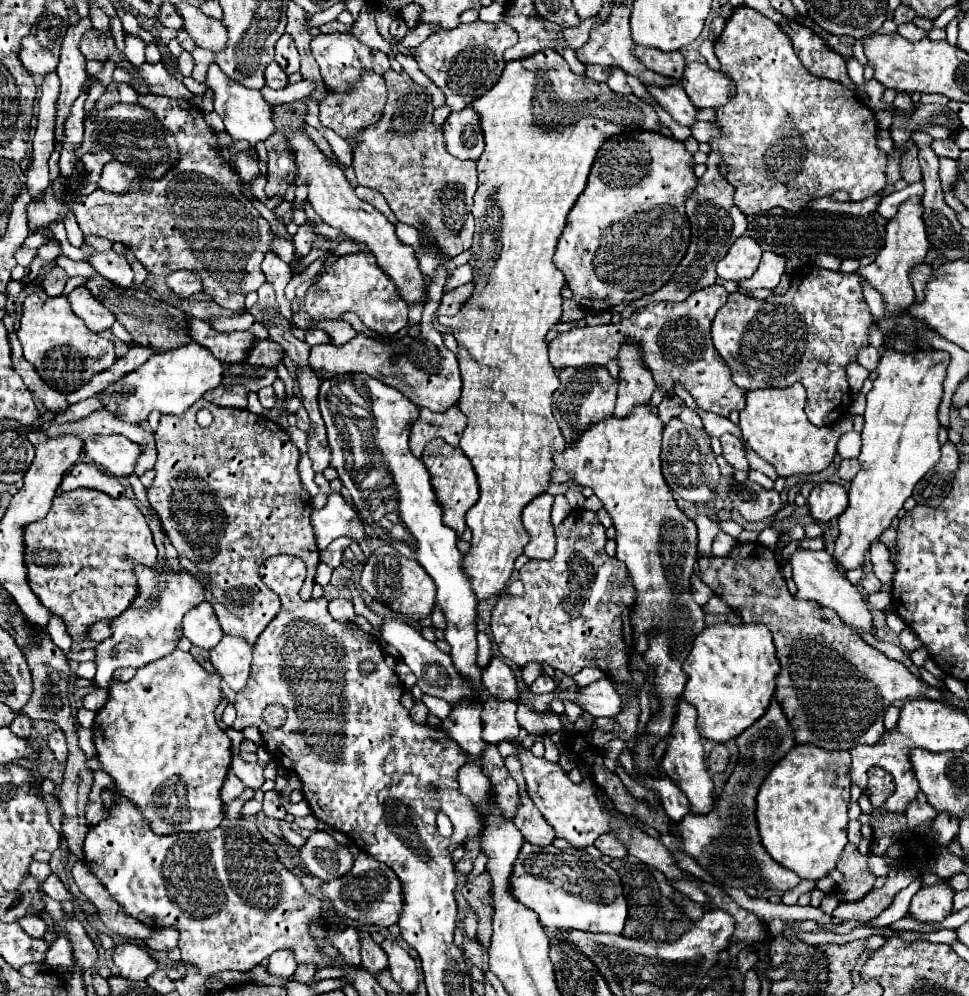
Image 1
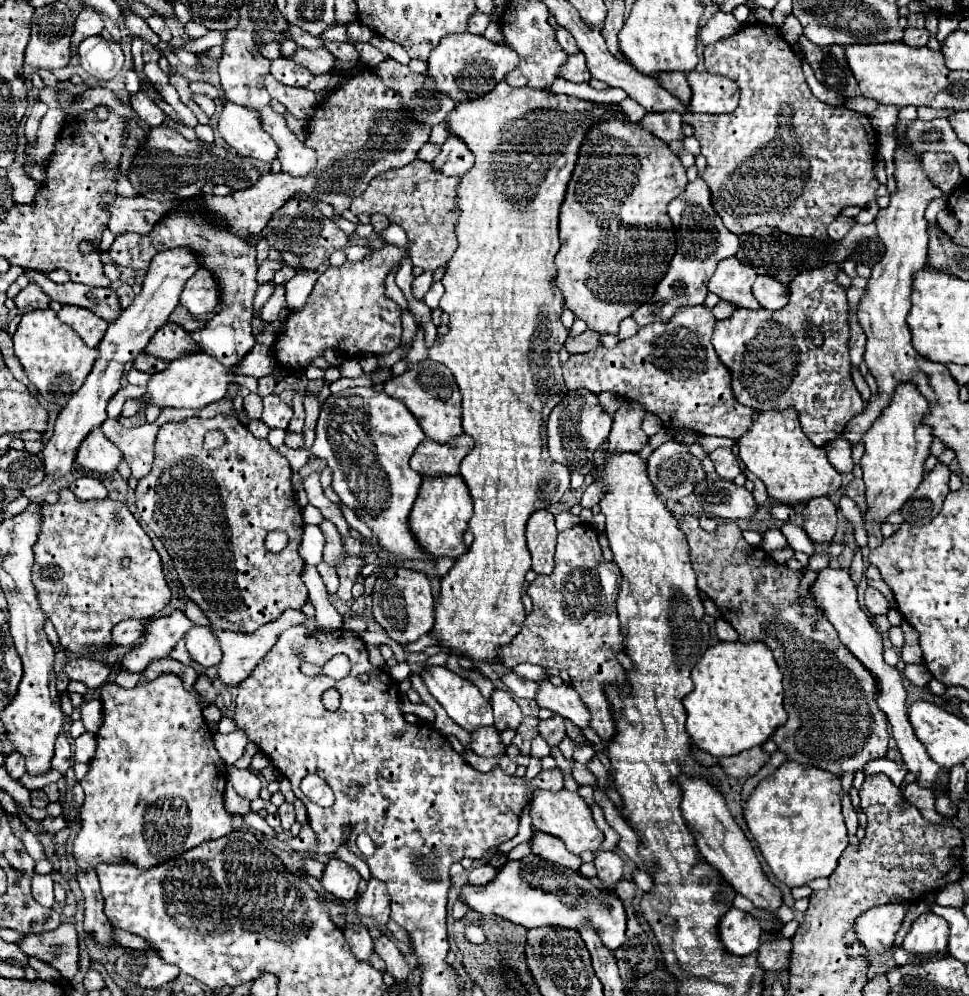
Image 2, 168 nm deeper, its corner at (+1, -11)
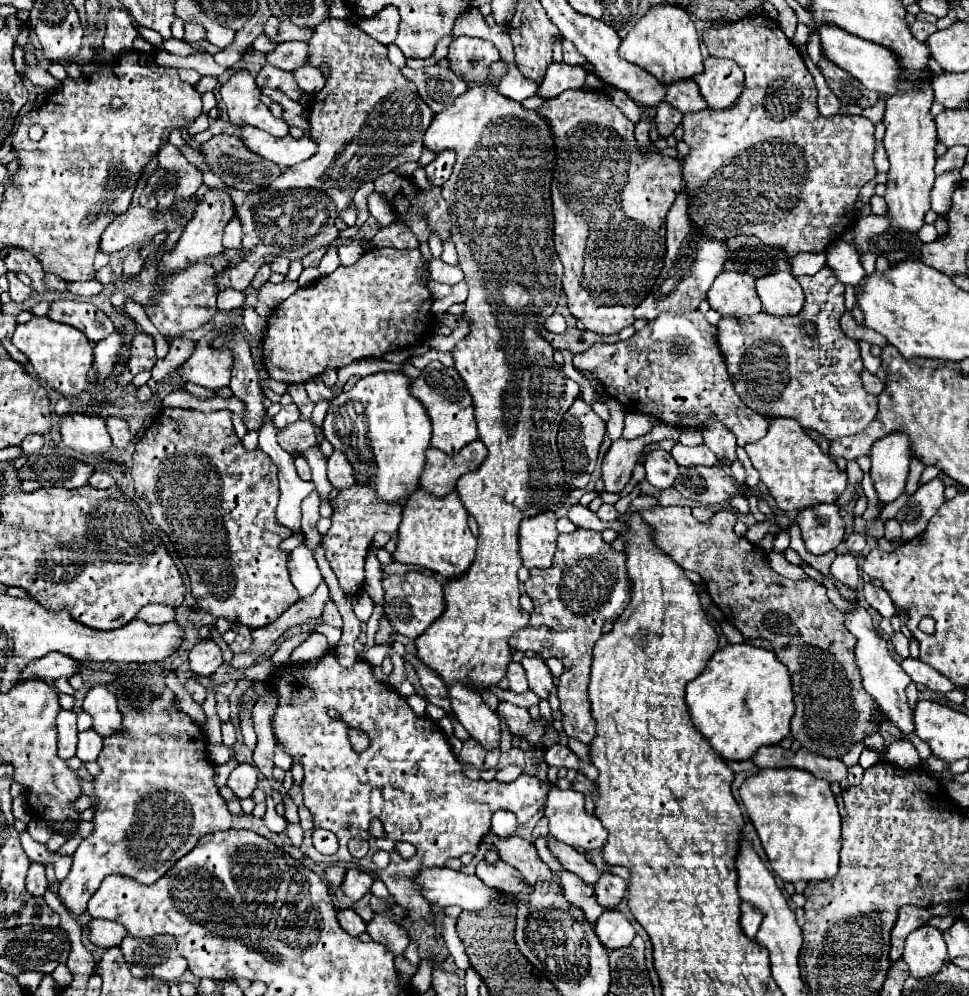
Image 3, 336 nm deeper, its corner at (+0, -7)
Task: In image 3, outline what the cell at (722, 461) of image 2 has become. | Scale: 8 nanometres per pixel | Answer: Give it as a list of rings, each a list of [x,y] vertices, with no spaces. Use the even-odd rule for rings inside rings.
[[[709,421],[705,427],[703,427],[703,439],[705,439],[705,445],[717,455],[717,457],[727,457],[729,461],[735,461],[737,455],[735,455],[735,435],[725,429],[723,423],[719,421]]]

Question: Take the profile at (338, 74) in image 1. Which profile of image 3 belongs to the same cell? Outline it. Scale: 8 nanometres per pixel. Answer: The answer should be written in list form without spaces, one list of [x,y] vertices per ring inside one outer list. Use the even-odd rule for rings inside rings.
[[[303,41],[281,43],[273,51],[265,53],[265,57],[267,57],[267,63],[281,67],[285,71],[293,71],[293,69],[309,63],[309,45]]]

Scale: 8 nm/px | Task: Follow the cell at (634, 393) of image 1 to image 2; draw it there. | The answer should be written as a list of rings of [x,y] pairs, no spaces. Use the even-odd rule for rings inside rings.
[[[626,401],[614,413],[614,425],[608,437],[608,451],[622,453],[622,451],[640,451],[648,437],[642,431],[642,419],[646,411],[636,401]]]

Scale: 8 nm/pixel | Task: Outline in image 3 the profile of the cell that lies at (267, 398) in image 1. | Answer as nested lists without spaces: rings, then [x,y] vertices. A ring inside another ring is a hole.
[[[295,403],[283,407],[283,409],[273,417],[273,421],[275,421],[277,427],[287,427],[289,423],[295,423],[297,419],[299,419],[299,407],[297,407]]]

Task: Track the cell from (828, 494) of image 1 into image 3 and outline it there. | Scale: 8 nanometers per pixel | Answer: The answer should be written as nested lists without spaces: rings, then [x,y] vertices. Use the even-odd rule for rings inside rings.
[[[835,503],[803,509],[797,517],[797,525],[801,527],[805,549],[813,555],[835,551],[843,541],[845,527]]]

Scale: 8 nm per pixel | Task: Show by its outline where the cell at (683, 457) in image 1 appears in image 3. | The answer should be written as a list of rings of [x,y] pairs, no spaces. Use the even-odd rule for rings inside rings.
[[[655,449],[655,451],[647,453],[647,457],[645,457],[645,473],[647,473],[647,481],[653,487],[667,489],[677,479],[679,465],[671,457],[671,453],[667,453],[663,449]]]

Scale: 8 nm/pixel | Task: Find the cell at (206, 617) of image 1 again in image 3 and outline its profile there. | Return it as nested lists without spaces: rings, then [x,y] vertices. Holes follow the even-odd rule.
[[[211,639],[197,643],[189,653],[191,673],[195,673],[197,677],[211,677],[217,671],[217,667],[221,667],[221,663],[223,663],[223,653],[219,645]]]

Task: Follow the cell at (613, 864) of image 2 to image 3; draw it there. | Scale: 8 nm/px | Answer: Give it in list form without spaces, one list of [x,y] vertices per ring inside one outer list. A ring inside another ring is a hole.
[[[603,873],[595,885],[597,903],[603,909],[617,909],[617,905],[625,897],[625,891],[627,891],[627,883],[621,877],[615,877],[611,873]]]

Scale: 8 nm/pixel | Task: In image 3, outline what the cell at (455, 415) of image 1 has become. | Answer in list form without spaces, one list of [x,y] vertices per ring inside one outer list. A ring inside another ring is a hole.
[[[477,439],[463,447],[455,455],[445,455],[439,449],[429,447],[423,473],[419,477],[421,489],[433,497],[445,497],[455,491],[455,483],[461,475],[475,471],[487,457],[487,447]]]

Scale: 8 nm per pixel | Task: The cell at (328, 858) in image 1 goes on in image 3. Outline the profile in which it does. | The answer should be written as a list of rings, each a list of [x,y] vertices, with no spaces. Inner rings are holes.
[[[349,869],[341,885],[343,893],[353,901],[359,901],[361,897],[365,897],[371,891],[371,887],[373,887],[373,875],[361,869]]]

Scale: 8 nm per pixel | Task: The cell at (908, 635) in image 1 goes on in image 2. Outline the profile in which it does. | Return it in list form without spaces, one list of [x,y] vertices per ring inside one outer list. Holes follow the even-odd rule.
[[[904,665],[904,675],[910,679],[910,683],[922,687],[928,685],[928,681],[932,679],[930,671],[924,665]]]

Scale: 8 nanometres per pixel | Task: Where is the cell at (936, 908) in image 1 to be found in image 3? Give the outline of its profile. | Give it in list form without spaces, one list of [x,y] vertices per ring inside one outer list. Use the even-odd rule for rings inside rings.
[[[931,925],[919,927],[905,941],[903,961],[909,965],[911,975],[917,979],[941,971],[947,959],[949,959],[949,953],[947,953],[943,935],[939,929]]]

